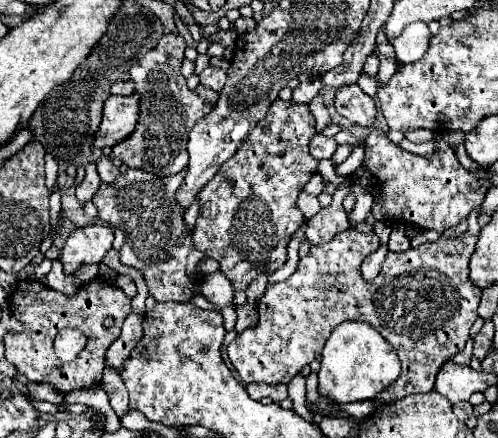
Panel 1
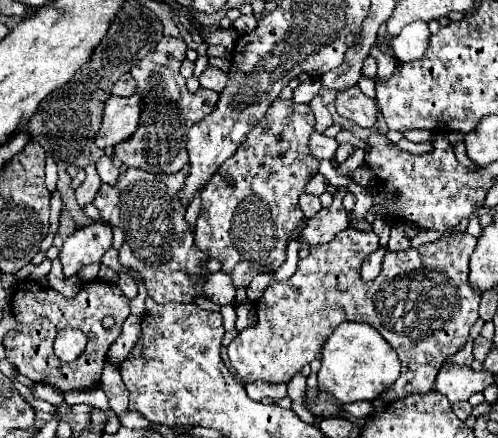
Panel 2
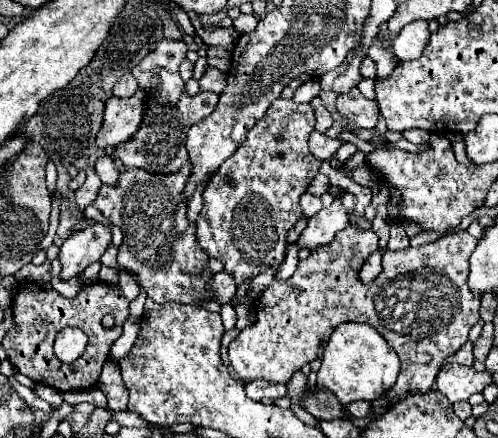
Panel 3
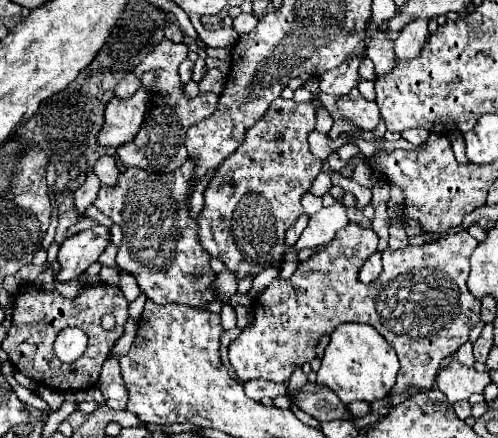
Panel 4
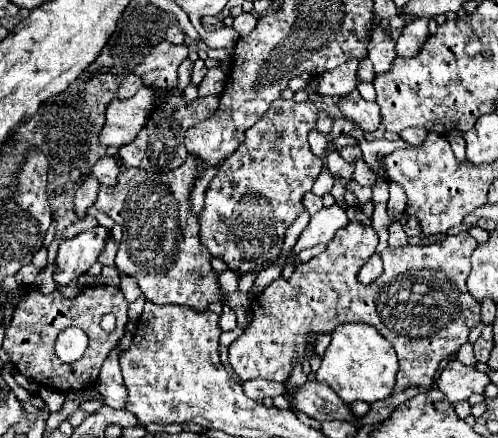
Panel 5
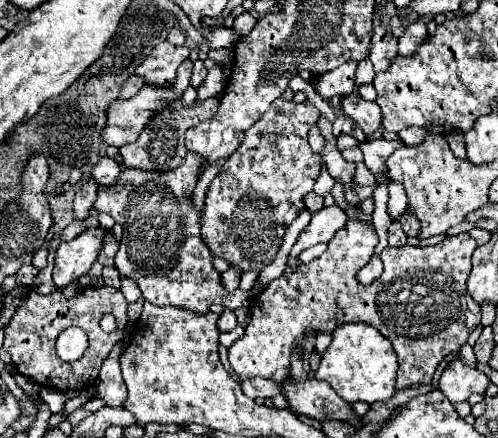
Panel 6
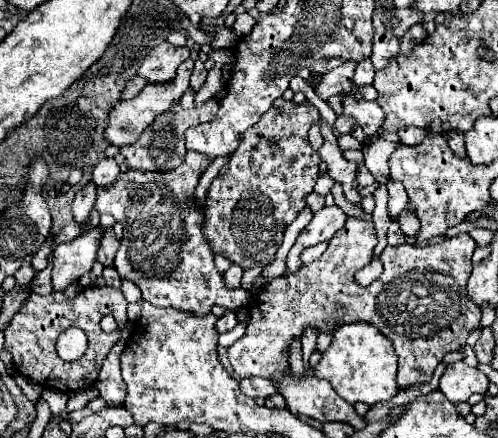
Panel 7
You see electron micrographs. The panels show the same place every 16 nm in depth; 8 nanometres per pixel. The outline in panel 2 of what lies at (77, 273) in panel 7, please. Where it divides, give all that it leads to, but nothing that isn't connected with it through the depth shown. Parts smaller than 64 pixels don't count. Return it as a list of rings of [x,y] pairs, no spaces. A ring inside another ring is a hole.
[[[90,224],[74,230],[60,250],[64,276],[74,276],[82,266],[100,262],[112,248],[112,228],[106,224]]]

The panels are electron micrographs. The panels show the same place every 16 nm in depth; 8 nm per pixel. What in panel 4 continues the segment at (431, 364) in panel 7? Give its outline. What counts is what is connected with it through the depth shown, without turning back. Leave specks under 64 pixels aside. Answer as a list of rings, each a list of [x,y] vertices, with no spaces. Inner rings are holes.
[[[348,224],[344,230],[336,232],[334,240],[318,254],[310,256],[310,260],[298,262],[296,272],[288,280],[274,280],[252,304],[252,326],[244,328],[242,334],[228,346],[230,364],[238,378],[242,382],[256,378],[270,382],[288,382],[298,366],[316,358],[316,348],[322,336],[330,336],[342,322],[364,322],[374,326],[400,358],[398,382],[394,384],[390,396],[404,394],[410,388],[424,392],[430,390],[442,360],[452,356],[464,342],[468,342],[470,328],[480,320],[480,300],[476,300],[476,296],[472,296],[466,286],[470,272],[470,254],[476,248],[478,240],[462,230],[458,234],[448,234],[436,242],[422,246],[406,246],[402,250],[386,248],[382,274],[374,282],[362,284],[358,280],[358,272],[366,258],[376,252],[376,244],[378,236],[372,228]]]

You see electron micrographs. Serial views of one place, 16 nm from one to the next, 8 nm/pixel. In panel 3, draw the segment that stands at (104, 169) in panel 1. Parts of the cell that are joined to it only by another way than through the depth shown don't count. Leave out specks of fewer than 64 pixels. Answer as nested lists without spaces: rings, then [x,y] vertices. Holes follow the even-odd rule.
[[[102,156],[102,158],[98,158],[98,162],[96,162],[96,174],[100,176],[100,180],[104,182],[104,184],[116,184],[116,180],[118,180],[118,174],[120,174],[120,170],[118,170],[118,166],[114,164],[114,158],[112,156]]]

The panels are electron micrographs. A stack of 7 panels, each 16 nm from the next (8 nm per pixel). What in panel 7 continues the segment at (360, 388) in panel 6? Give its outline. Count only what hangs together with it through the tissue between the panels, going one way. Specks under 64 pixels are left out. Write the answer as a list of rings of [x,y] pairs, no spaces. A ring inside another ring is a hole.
[[[364,322],[342,324],[334,330],[332,344],[322,354],[322,360],[314,370],[314,376],[320,380],[328,380],[336,394],[346,402],[366,402],[372,406],[376,402],[386,402],[396,394],[396,360],[398,358],[390,340],[382,336],[374,326]]]

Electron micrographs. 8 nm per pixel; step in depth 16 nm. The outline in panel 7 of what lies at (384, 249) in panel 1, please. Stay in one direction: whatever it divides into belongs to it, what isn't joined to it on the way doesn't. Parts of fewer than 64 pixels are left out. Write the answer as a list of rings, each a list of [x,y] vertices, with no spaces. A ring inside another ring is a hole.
[[[374,256],[374,258],[370,260],[368,266],[364,266],[362,270],[358,270],[358,274],[356,274],[356,282],[368,286],[368,284],[372,284],[380,274],[382,274],[382,262],[380,262],[380,258]]]

